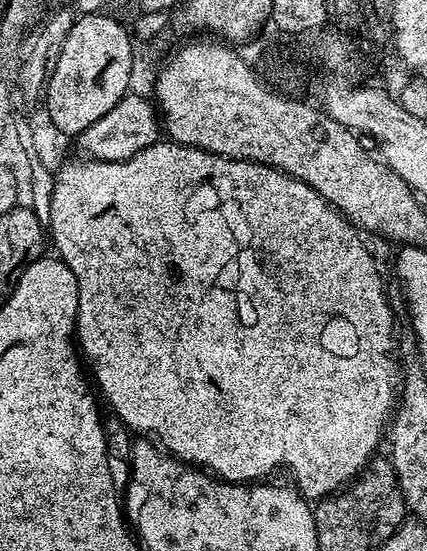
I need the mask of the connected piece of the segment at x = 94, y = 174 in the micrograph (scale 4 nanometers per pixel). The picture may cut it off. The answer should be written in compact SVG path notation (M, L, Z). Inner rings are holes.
M158 142L158 143L155 143L155 144L153 144L153 145L151 145L151 146L150 146L150 147L149 147L149 148L145 148L145 149L143 149L143 150L142 150L142 152L141 152L141 153L137 153L137 154L135 154L135 155L134 155L134 156L133 156L133 157L132 157L132 158L131 158L131 159L129 159L129 160L125 160L125 161L99 161L99 160L95 160L95 159L90 159L90 158L85 158L85 159L82 159L82 160L83 160L83 162L82 162L82 164L80 164L80 162L79 162L79 161L77 161L77 160L73 160L73 161L72 161L72 160L73 160L73 159L70 159L70 160L69 160L69 161L68 161L68 162L65 162L65 163L63 163L63 164L61 164L61 166L60 166L60 167L59 167L59 168L58 168L58 169L57 169L57 171L56 171L56 173L55 173L55 179L57 179L57 181L55 181L55 182L54 182L54 184L53 184L53 193L51 193L51 194L50 194L50 196L49 196L49 220L48 220L48 216L47 216L47 232L48 232L48 235L49 235L49 236L50 236L50 237L51 237L51 244L52 244L52 247L53 247L53 244L54 244L54 246L55 246L55 247L57 247L57 252L56 252L56 255L57 255L57 256L58 256L58 257L59 257L59 259L61 259L61 261L63 261L63 262L64 262L64 264L66 264L66 265L67 265L67 267L69 267L69 269L70 269L70 270L71 270L71 274L75 274L75 278L76 278L76 279L77 279L77 285L78 285L78 286L79 286L79 294L78 294L78 295L77 295L77 326L76 326L76 329L75 329L75 340L76 340L76 343L77 343L77 344L78 344L78 345L79 345L79 352L80 352L80 355L81 355L81 356L82 356L82 357L84 357L84 359L85 359L85 360L86 360L86 361L88 361L88 363L89 363L89 360L90 360L90 362L91 362L91 363L93 363L93 372L92 372L92 368L91 368L91 376L92 376L92 379L93 379L93 380L94 380L94 381L95 381L95 384L96 384L96 380L95 380L95 379L97 379L97 384L98 384L98 385L97 385L97 384L96 384L96 387L97 387L97 388L98 388L98 389L99 389L99 392L100 392L100 388L99 388L99 387L101 387L101 392L102 392L102 393L101 393L101 392L100 392L100 395L101 395L101 396L102 396L102 397L103 397L103 400L104 400L104 396L103 396L103 395L105 395L105 400L106 400L106 402L107 402L107 403L109 403L109 404L110 404L110 406L111 406L111 407L113 407L113 408L110 408L110 409L111 409L111 412L112 412L112 415L115 415L115 416L118 416L118 418L119 418L119 419L121 419L121 420L122 420L122 421L123 421L123 422L124 422L124 423L125 423L125 426L126 426L126 428L128 428L128 429L129 429L129 431L130 431L130 433L133 433L133 434L136 434L136 435L137 435L137 436L138 436L138 437L141 437L141 438L149 438L149 437L152 437L152 439L153 439L153 440L154 440L154 441L156 441L156 443L157 443L157 444L158 444L158 445L160 445L160 447L161 447L161 448L162 448L162 449L164 449L164 451L166 451L166 452L168 452L168 453L169 453L169 455L171 455L171 456L175 456L175 457L177 457L177 459L179 459L179 460L184 460L184 461L185 461L185 463L186 463L186 464L191 464L191 465L194 465L194 466L196 466L196 467L198 467L198 468L200 468L200 469L202 469L202 470L208 470L208 471L209 471L209 472L210 472L210 473L212 473L212 475L214 475L214 476L216 476L216 477L218 477L218 478L220 478L220 479L223 479L223 480L228 480L228 481L229 481L229 483L230 483L230 484L248 484L248 483L250 483L250 482L257 482L257 481L260 481L260 480L261 480L261 479L262 479L262 478L269 478L269 477L272 477L272 476L269 476L269 475L271 475L271 474L272 474L272 472L273 472L273 471L275 471L275 470L276 470L276 468L281 468L281 467L285 467L285 468L286 468L286 470L287 470L287 471L289 471L289 472L290 472L290 474L291 474L291 475L293 475L293 480L294 480L294 481L293 481L293 480L292 480L292 483L293 483L293 484L294 484L294 485L295 485L295 487L296 487L296 489L297 489L297 491L298 491L298 492L300 492L300 493L301 493L301 495L302 495L302 496L304 496L304 497L305 497L305 499L306 499L306 500L308 500L308 501L310 501L310 502L320 502L320 501L322 501L322 500L324 500L324 499L325 499L325 497L326 497L326 496L331 496L331 495L334 495L334 494L336 494L336 493L338 493L338 492L340 492L340 491L341 491L341 489L342 489L342 488L344 488L344 487L346 487L346 486L348 486L348 485L350 485L350 484L352 484L352 483L353 483L353 481L354 481L354 480L356 480L356 479L357 479L357 477L358 477L358 476L360 476L360 475L361 475L361 471L362 471L362 470L363 470L363 469L365 469L365 466L366 466L366 464L368 464L368 463L369 463L369 461L370 461L370 460L372 460L372 459L374 459L374 456L375 456L375 453L376 453L376 452L373 452L373 451L375 451L375 450L376 450L376 448L377 448L377 447L379 447L379 446L380 446L380 444L381 444L381 435L383 435L383 436L385 436L385 435L386 435L386 432L387 432L387 425L388 425L388 424L389 424L389 423L390 423L390 420L391 420L391 417L392 417L392 416L393 416L393 415L394 415L394 412L395 412L395 390L394 390L394 394L393 394L393 360L394 360L394 361L395 361L395 327L394 327L394 328L393 328L393 312L392 312L392 310L391 310L391 309L389 309L389 300L388 300L388 298L387 298L387 297L385 297L385 288L384 288L384 286L383 286L383 285L381 285L381 272L380 272L380 270L379 270L379 269L377 269L377 264L376 264L376 262L375 262L375 261L373 261L373 256L372 256L372 254L371 254L371 253L369 253L369 248L368 248L368 246L367 246L367 245L365 245L365 244L364 244L364 242L363 242L363 241L361 241L361 239L363 239L363 236L362 236L362 233L361 233L361 232L360 232L360 231L358 231L358 229L356 229L356 228L354 228L354 227L353 227L353 223L352 223L352 222L351 222L351 221L350 221L350 220L348 220L348 219L347 219L347 218L346 218L346 217L345 217L345 215L344 215L344 214L343 214L343 213L342 213L342 212L338 212L338 211L337 211L337 209L336 209L336 208L332 208L332 206L330 206L330 205L329 205L329 204L328 204L328 202L327 202L327 201L326 201L326 200L324 200L324 198L323 198L323 197L322 197L322 196L321 196L321 195L320 195L320 194L318 194L318 192L316 192L316 191L315 191L315 190L311 190L311 186L307 186L307 185L306 185L306 184L304 184L304 183L303 183L303 182L299 182L299 181L298 181L298 180L296 180L296 178L295 178L295 177L293 177L293 176L289 176L289 175L288 175L288 174L287 174L287 173L286 173L286 172L281 172L281 171L280 171L280 170L278 170L278 169L277 169L277 168L268 168L268 166L266 166L266 165L265 165L265 164L254 164L254 163L253 163L253 161L251 161L251 160L232 160L232 159L231 159L231 158L230 158L230 156L217 156L217 155L216 155L216 154L214 154L214 153L213 153L213 152L204 152L204 151L203 151L203 150L202 150L202 148L191 148L191 147L189 147L189 145L188 145L188 144L175 144L175 143L172 143L172 142Z

